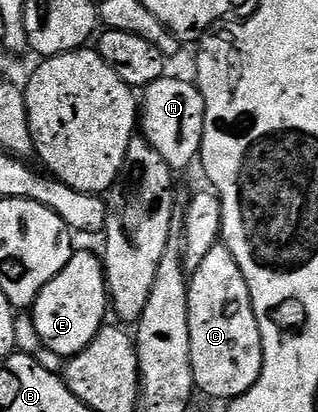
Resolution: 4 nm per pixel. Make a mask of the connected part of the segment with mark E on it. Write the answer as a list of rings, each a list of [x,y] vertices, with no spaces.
[[[78,249],[71,256],[71,260],[67,260],[63,272],[59,272],[59,276],[52,278],[41,289],[31,307],[31,315],[42,347],[46,351],[49,349],[51,353],[58,354],[61,360],[68,360],[74,358],[79,352],[83,352],[83,348],[87,348],[87,344],[95,340],[101,327],[106,325],[105,310],[107,314],[110,306],[109,288],[105,284],[105,268],[102,259],[98,255],[96,258],[89,250]]]

